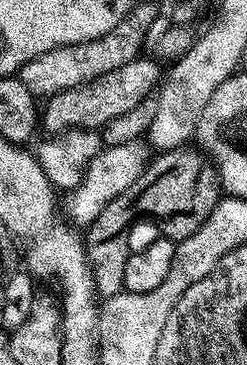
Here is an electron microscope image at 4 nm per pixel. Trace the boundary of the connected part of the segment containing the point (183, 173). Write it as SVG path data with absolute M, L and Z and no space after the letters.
M186 144L158 153L145 167L139 180L135 180L135 184L131 184L123 196L115 196L115 200L111 200L111 204L107 204L107 208L103 208L103 212L99 212L99 216L95 216L93 223L84 231L83 241L88 247L90 263L95 267L97 288L102 299L119 292L112 258L113 238L119 237L136 218L144 214L149 218L173 218L181 213L197 224L221 201L223 191L218 167L207 153L200 149L192 150L191 147Z

